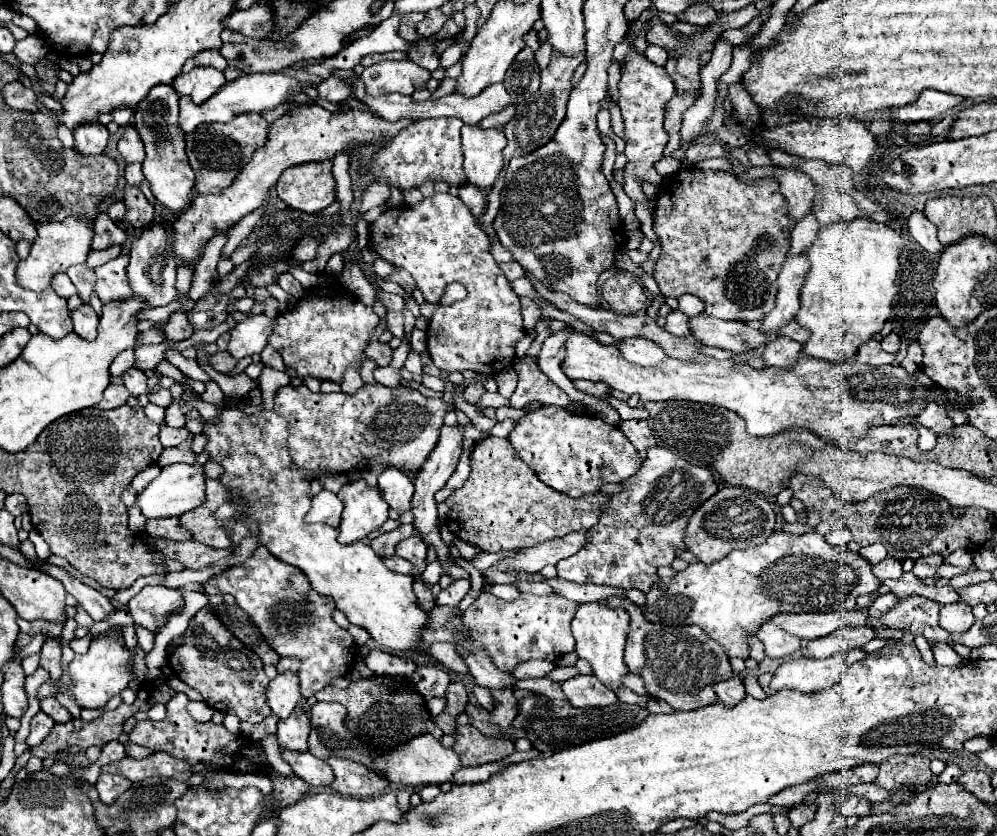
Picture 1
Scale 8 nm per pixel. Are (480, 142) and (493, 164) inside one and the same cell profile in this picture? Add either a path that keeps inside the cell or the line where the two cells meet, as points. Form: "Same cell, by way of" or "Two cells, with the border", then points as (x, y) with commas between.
Same cell, by way of (486, 153)

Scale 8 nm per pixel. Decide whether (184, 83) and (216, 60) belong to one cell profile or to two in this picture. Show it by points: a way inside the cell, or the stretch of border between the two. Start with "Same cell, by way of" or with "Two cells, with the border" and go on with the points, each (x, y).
Two cells, with the border (182, 73), (187, 73), (188, 71), (191, 71), (193, 68), (196, 67), (216, 68), (217, 70), (219, 70), (219, 72), (223, 73)

